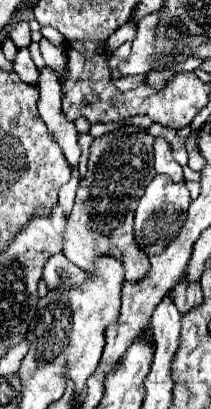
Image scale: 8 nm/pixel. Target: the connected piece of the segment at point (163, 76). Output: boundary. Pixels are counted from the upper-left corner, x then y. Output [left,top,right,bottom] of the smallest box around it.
[147,70,175,90]

